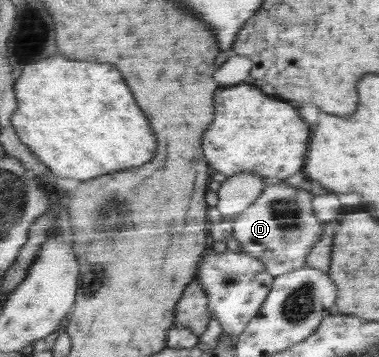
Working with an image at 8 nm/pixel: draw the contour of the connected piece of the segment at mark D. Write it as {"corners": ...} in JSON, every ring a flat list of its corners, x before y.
{"corners":[[272,181,266,185,269,192,262,192,259,198,251,207,235,216,233,221,234,239,240,244,239,250,246,252,260,260,274,277,297,270,307,264,307,258,311,246,321,238,321,226,311,210,311,194,305,190,295,190,291,184]]}

